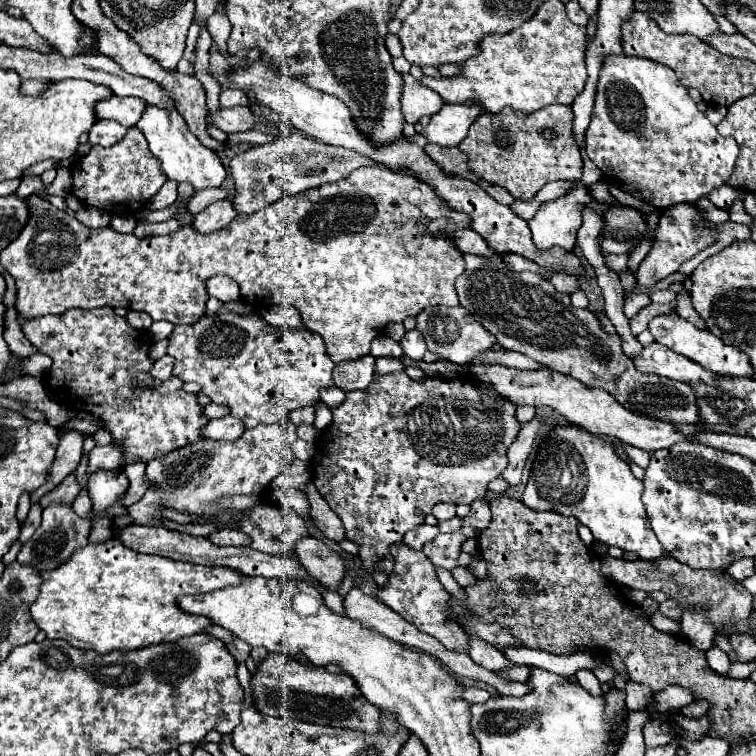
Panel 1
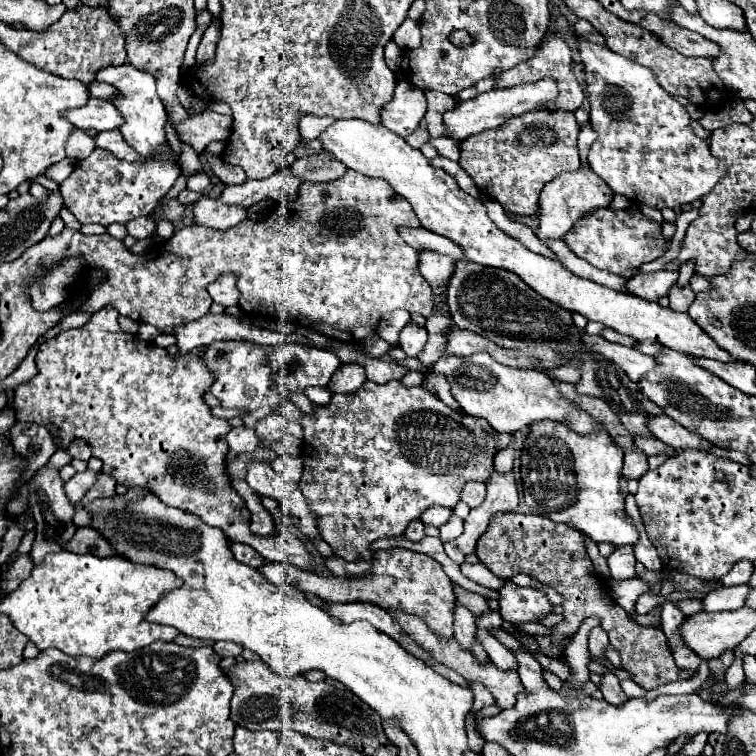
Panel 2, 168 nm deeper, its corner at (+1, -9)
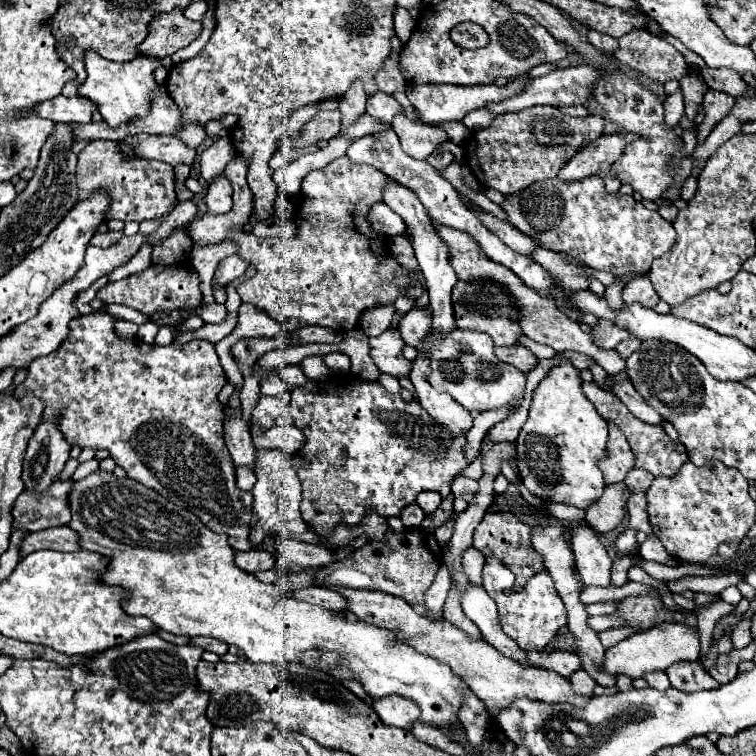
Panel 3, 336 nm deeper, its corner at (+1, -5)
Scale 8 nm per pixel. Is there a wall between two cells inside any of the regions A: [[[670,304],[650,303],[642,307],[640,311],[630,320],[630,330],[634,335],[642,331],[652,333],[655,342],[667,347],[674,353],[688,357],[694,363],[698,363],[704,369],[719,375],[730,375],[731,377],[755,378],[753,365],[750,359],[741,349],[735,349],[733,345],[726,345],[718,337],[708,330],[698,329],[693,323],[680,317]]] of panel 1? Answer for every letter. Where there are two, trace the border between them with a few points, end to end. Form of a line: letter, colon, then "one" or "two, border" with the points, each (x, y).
A: two, border (673, 310), (657, 314), (647, 324), (647, 330)

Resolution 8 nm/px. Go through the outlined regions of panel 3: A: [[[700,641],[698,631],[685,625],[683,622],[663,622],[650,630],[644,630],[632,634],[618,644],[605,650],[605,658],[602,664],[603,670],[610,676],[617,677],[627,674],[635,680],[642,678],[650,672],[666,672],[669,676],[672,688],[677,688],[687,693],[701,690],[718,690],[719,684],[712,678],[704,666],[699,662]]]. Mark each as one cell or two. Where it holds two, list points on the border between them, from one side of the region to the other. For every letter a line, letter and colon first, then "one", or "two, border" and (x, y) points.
A: two, border (698, 661), (677, 661), (665, 671)

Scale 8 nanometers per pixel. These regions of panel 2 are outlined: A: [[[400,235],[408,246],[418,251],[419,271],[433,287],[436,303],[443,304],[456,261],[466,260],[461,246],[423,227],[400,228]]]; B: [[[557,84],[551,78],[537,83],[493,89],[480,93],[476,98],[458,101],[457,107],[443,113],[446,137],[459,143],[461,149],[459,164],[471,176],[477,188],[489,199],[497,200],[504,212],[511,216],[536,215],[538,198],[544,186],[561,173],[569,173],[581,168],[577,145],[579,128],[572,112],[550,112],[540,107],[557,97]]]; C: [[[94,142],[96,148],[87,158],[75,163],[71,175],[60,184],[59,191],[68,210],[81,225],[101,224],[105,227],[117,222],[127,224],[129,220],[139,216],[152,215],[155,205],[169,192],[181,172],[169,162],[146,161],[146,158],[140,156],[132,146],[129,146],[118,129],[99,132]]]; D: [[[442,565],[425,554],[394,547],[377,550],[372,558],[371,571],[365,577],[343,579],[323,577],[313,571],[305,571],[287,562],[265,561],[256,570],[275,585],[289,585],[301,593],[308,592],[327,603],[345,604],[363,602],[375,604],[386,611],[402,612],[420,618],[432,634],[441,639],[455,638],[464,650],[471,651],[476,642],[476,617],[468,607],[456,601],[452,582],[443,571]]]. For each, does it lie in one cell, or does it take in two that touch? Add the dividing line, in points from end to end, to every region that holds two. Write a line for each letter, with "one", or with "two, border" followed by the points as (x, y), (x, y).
A: two, border (418, 251), (429, 250), (449, 255), (456, 260)
B: two, border (539, 108), (522, 114), (515, 114), (495, 128), (472, 133), (459, 143)
C: two, border (96, 147), (102, 147), (116, 157), (126, 160), (145, 161)
D: two, border (456, 601), (453, 606), (454, 637)

